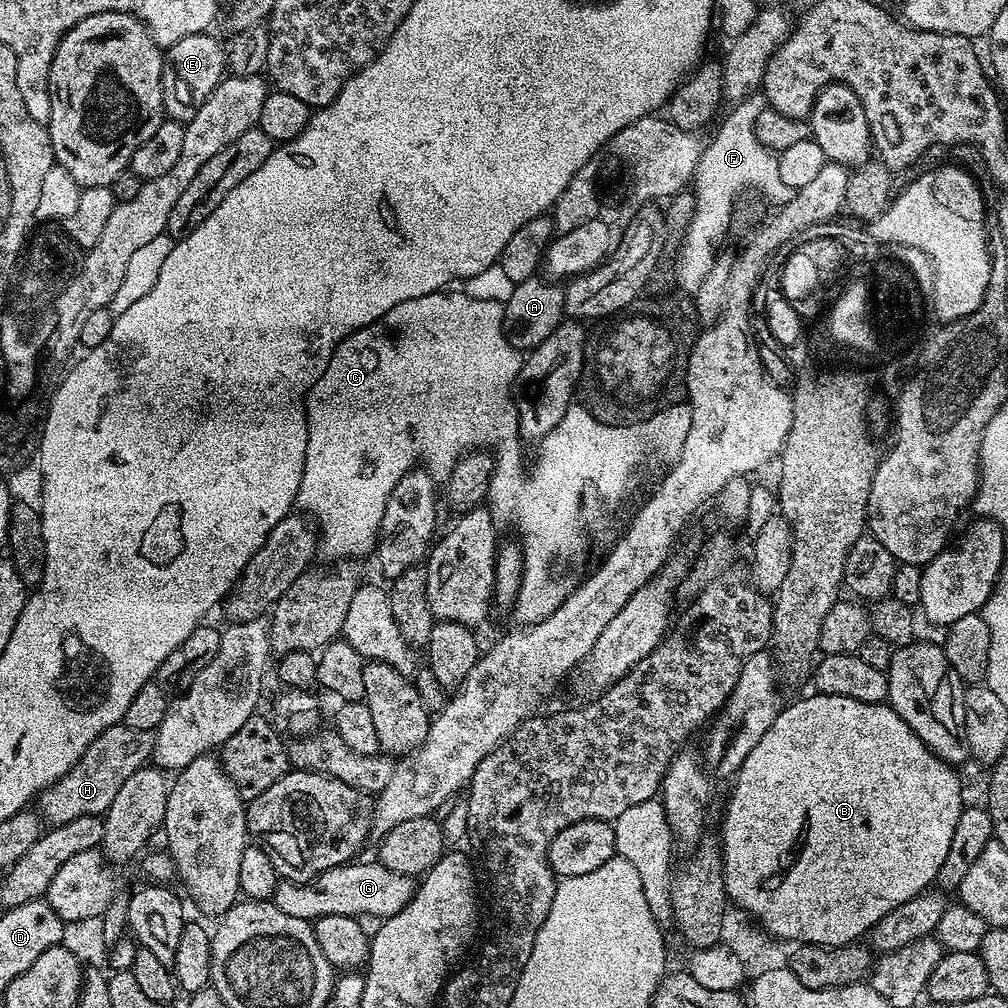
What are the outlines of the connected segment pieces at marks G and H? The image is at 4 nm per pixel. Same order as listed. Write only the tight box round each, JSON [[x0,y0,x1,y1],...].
[[270,862,414,922],[39,722,153,826]]

